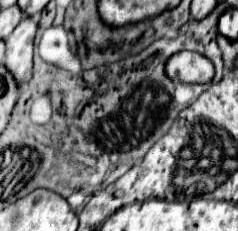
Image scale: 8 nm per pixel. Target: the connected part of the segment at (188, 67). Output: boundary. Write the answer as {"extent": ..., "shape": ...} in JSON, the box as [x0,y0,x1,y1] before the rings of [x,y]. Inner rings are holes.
{"extent":[166,51,214,83],"shape":[[[178,51],[166,61],[166,75],[180,83],[208,83],[214,65],[196,51]]]}

